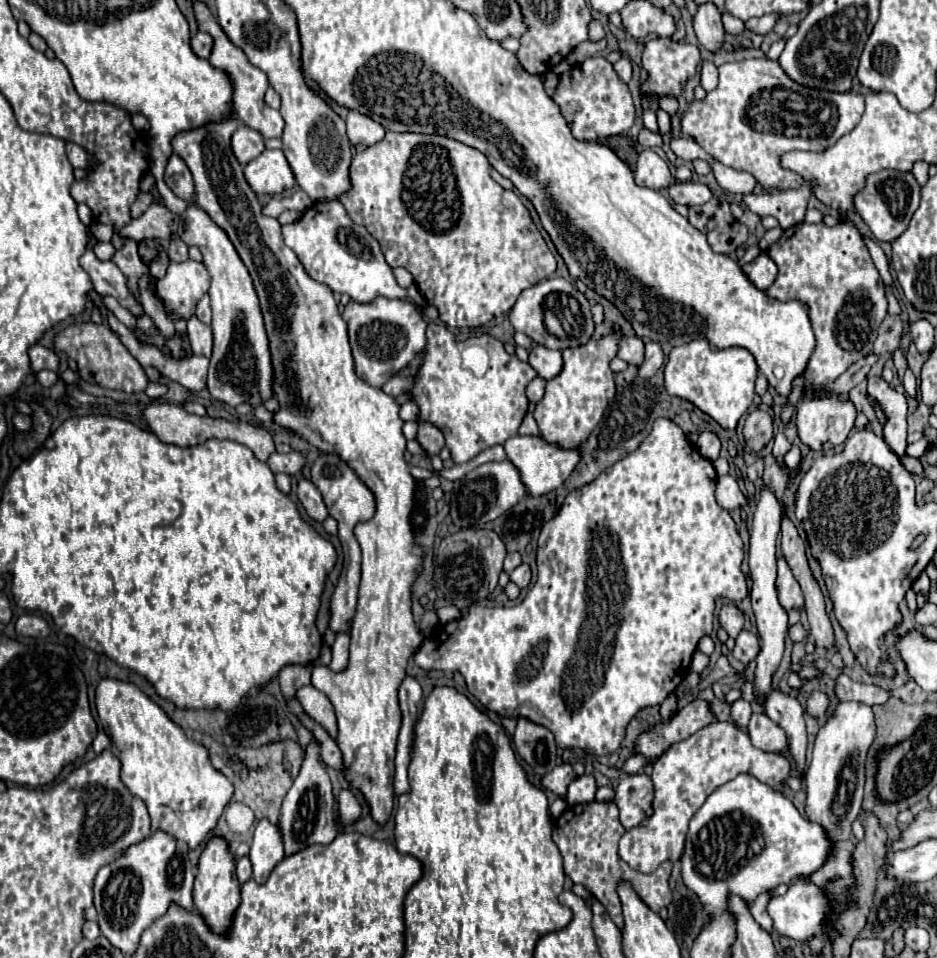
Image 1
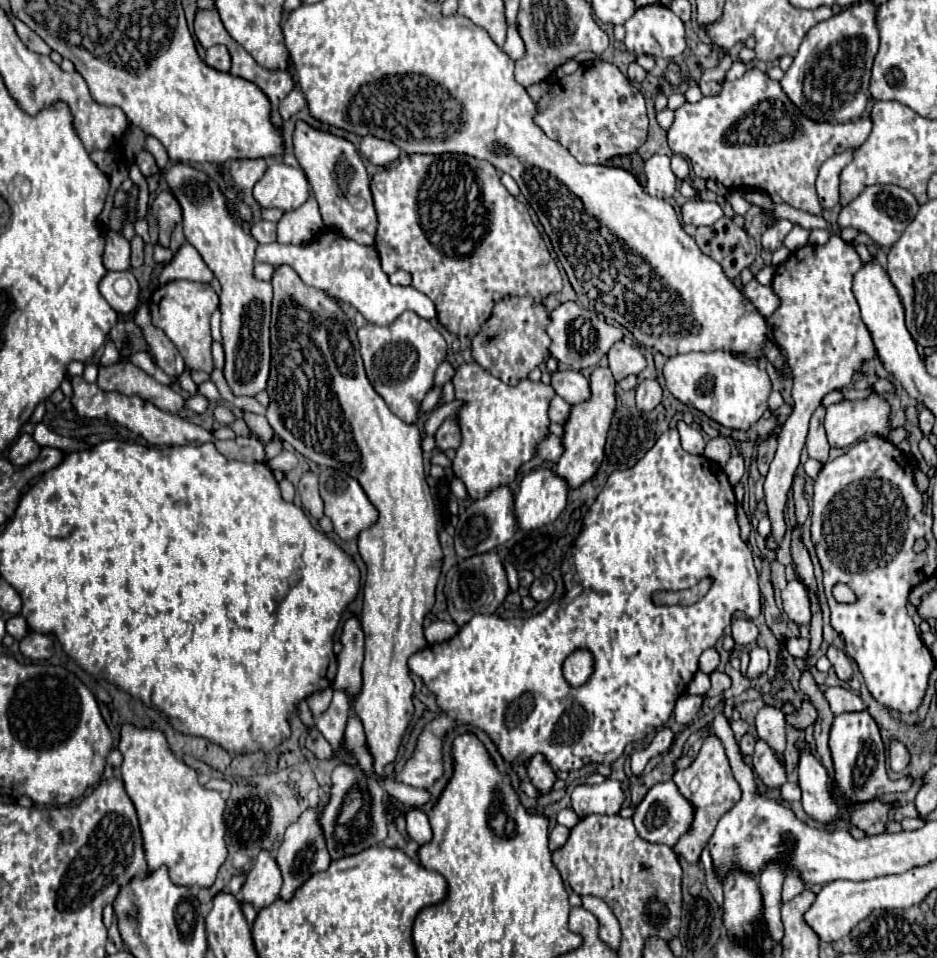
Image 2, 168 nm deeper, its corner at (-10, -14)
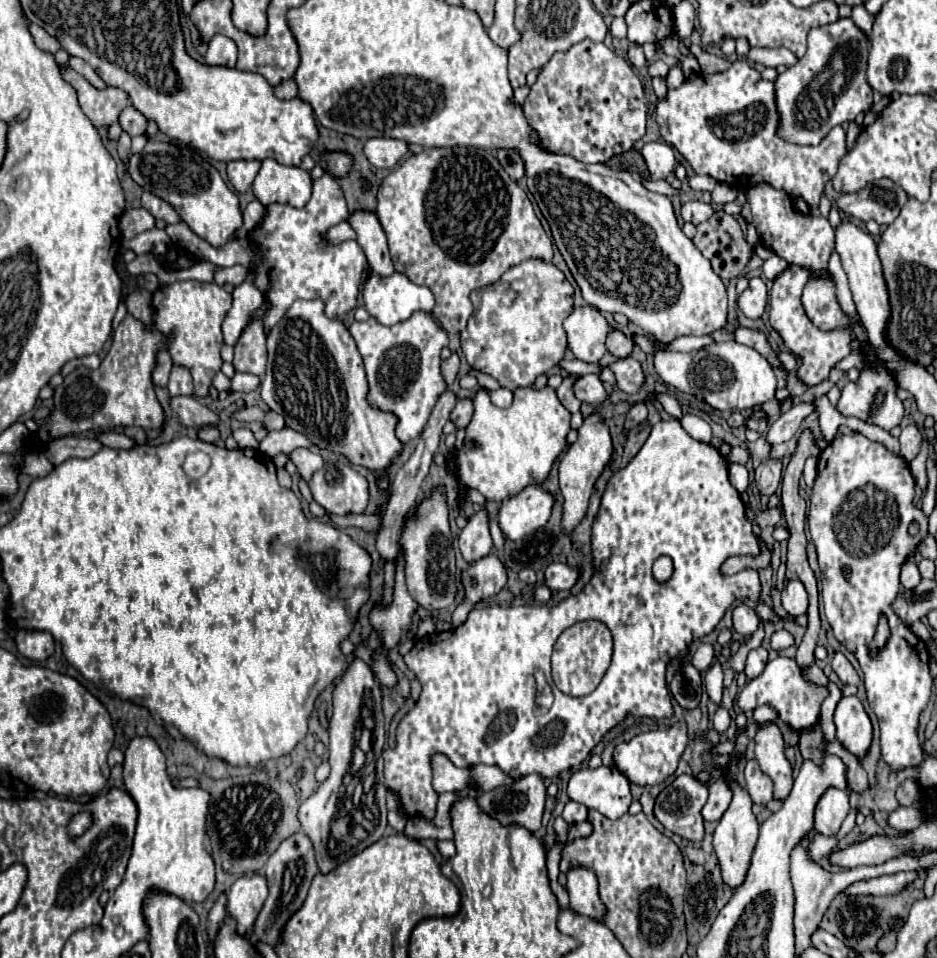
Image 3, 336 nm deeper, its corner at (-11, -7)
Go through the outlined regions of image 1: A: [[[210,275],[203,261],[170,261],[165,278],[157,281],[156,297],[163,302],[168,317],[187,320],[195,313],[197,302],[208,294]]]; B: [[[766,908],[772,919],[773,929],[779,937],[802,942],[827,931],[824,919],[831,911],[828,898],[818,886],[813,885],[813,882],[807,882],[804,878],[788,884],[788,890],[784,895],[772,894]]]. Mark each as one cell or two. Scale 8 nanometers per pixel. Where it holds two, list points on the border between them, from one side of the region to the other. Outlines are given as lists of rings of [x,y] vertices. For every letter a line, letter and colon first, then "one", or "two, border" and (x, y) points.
A: one
B: one

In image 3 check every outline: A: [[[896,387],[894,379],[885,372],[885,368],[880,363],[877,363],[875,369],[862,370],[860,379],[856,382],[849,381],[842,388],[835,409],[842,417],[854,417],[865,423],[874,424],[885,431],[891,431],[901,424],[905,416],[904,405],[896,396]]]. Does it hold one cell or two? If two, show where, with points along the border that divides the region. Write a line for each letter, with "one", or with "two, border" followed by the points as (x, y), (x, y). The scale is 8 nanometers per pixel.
A: one

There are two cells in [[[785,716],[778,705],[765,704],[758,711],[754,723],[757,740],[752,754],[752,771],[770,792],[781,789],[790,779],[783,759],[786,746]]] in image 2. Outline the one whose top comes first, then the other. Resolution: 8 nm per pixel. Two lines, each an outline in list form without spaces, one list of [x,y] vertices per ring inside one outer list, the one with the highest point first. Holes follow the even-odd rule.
[[[765,704],[762,709],[758,711],[754,723],[756,738],[767,743],[779,757],[782,764],[784,764],[783,751],[785,751],[786,746],[785,716],[778,705]]]
[[[756,740],[752,761],[754,775],[757,780],[763,782],[763,786],[767,787],[768,791],[775,792],[789,781],[790,777],[786,774],[784,764],[780,762],[773,749],[762,740]]]

